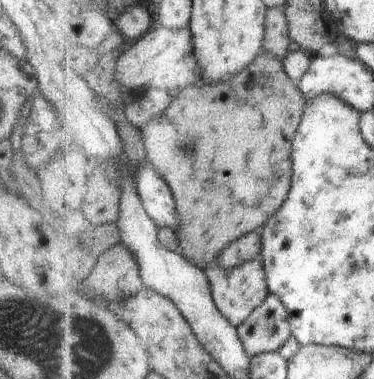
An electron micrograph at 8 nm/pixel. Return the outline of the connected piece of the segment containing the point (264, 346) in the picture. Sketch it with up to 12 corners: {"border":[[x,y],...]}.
{"border":[[271,293],[238,327],[248,354],[282,350],[293,335],[284,301]]}

